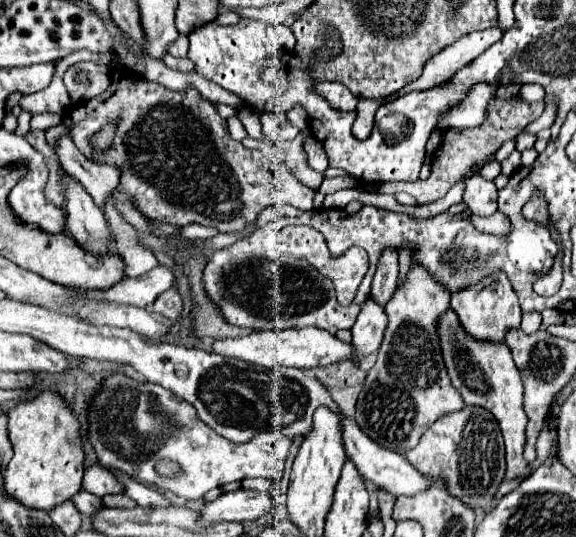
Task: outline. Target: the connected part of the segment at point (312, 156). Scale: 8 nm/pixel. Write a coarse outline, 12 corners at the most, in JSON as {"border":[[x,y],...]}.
{"border":[[312,136],[304,150],[310,167],[324,174],[328,159],[322,143]]}

